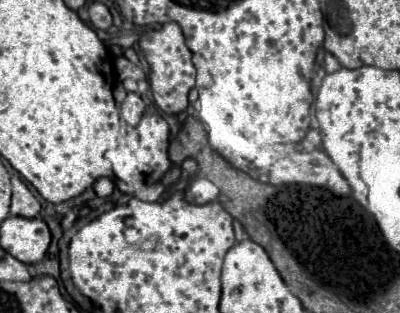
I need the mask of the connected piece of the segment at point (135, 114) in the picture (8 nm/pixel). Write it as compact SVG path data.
M128 93L126 101L122 103L120 109L122 109L122 117L124 117L124 121L126 121L128 125L134 127L134 125L140 121L142 113L144 113L144 103L142 103L140 95L136 95L136 93Z

